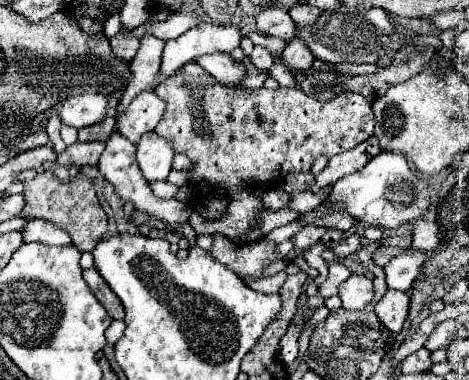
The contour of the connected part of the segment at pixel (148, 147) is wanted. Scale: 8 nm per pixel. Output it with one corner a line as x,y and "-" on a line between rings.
156,132
144,134
144,138
140,140
138,150
136,150
136,162
138,162
146,182
166,180
166,176
170,174
174,154
176,154
176,150
168,138
158,136

